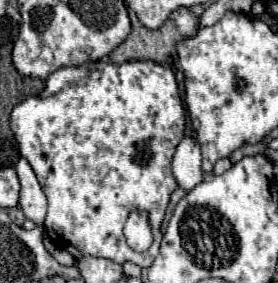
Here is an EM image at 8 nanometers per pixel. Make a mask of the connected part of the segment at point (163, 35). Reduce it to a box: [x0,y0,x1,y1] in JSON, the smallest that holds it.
[109,16,181,64]

